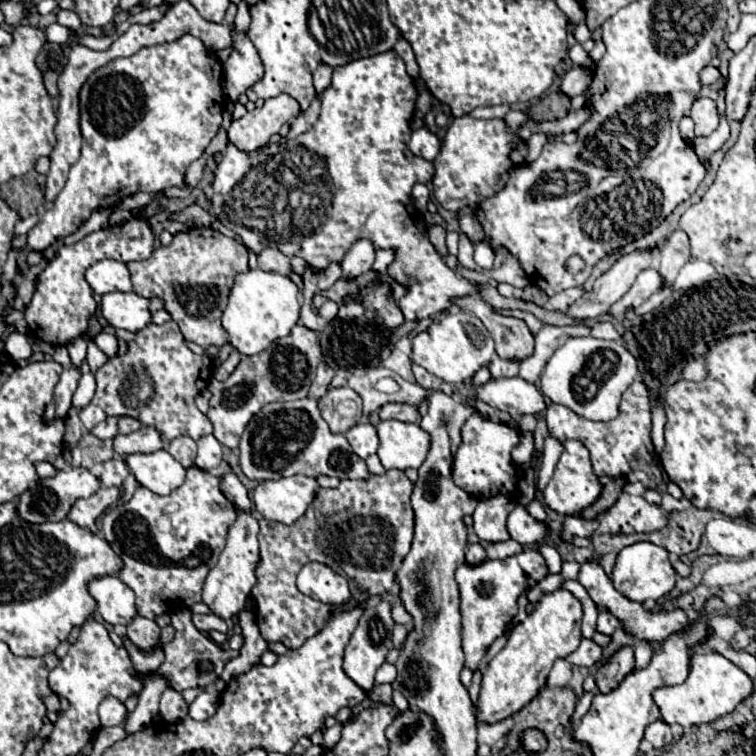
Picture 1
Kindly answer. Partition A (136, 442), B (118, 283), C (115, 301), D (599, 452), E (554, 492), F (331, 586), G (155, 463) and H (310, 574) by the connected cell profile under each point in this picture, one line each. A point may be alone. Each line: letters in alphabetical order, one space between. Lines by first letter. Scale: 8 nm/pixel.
A
B
C
D
E
F H
G

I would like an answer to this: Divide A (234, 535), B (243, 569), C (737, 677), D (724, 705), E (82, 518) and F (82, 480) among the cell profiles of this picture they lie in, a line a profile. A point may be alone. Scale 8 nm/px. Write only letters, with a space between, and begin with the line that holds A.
A B
C D
E
F

